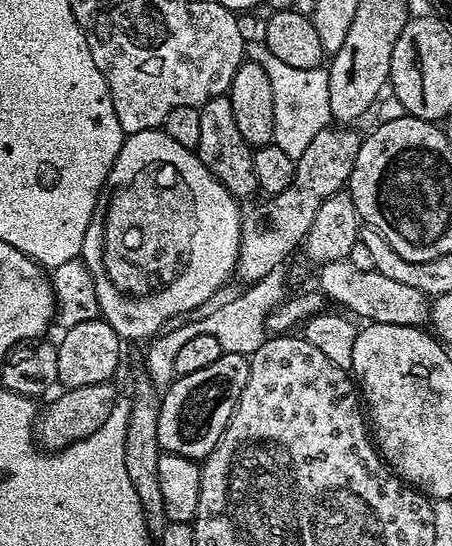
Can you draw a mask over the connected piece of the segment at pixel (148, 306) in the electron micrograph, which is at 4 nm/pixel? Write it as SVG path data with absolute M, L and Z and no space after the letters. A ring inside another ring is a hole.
M161 128L128 133L125 141L121 144L119 154L115 158L113 168L109 171L109 177L105 179L104 191L108 195L100 201L99 207L87 228L80 258L84 260L90 270L91 278L94 279L100 315L117 331L122 341L145 339L148 341L150 338L156 337L170 323L168 320L172 316L177 316L180 312L189 312L185 314L196 313L196 308L203 307L229 279L234 279L239 250L241 249L242 205L237 197L233 196L218 182L215 174L211 174L211 170L207 170L207 166L203 166L203 162L197 157L194 149L179 146L179 142L175 142L175 138L168 136Z

